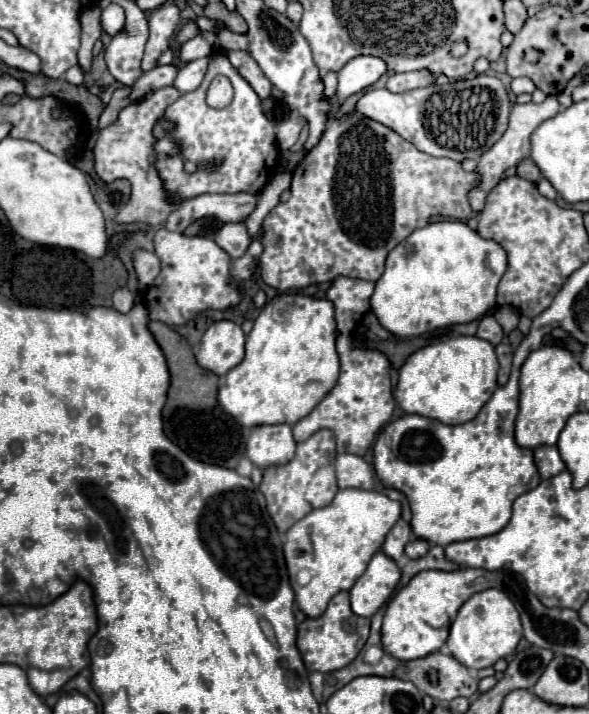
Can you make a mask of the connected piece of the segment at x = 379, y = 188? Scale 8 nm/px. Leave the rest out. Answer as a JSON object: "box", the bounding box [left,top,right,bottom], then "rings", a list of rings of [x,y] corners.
{"box":[261,113,477,291],"rings":[[[359,113],[335,119],[327,125],[321,141],[295,167],[289,201],[279,203],[263,221],[261,279],[277,291],[299,291],[315,283],[327,283],[339,275],[377,281],[385,269],[389,251],[415,229],[425,227],[431,217],[441,215],[467,221],[473,215],[467,193],[475,185],[477,175],[467,173],[461,163],[427,155],[385,125]]]}

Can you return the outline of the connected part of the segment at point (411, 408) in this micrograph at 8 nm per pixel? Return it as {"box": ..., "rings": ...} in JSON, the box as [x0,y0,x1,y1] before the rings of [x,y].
{"box":[393,337,497,425],"rings":[[[451,337],[409,355],[399,369],[393,397],[405,413],[437,419],[445,425],[461,425],[471,421],[497,389],[497,367],[497,355],[489,341]]]}

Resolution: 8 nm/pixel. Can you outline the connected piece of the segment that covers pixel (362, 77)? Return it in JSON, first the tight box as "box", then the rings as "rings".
{"box":[329,55,387,111],"rings":[[[359,55],[357,59],[351,59],[339,71],[337,93],[329,101],[331,109],[337,111],[349,95],[371,87],[385,71],[387,71],[387,67],[385,67],[383,59],[377,59],[377,57],[371,57],[371,55]]]}

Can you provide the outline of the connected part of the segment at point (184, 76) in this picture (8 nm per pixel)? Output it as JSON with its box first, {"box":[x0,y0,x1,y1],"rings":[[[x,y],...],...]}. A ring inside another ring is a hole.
{"box":[173,57,209,93],"rings":[[[203,57],[203,59],[181,65],[179,73],[177,73],[177,79],[173,81],[173,87],[177,87],[177,91],[181,91],[181,93],[195,91],[203,81],[203,75],[207,71],[207,63],[209,63],[209,59]]]}

